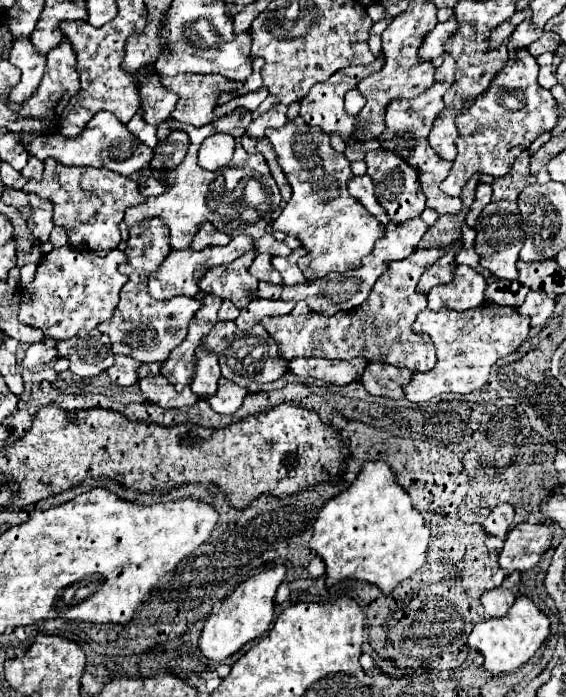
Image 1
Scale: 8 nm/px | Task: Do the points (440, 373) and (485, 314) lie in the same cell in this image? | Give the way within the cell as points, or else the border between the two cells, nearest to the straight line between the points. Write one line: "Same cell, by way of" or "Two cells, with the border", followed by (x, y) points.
Same cell, by way of (449, 358), (459, 344), (484, 324)

